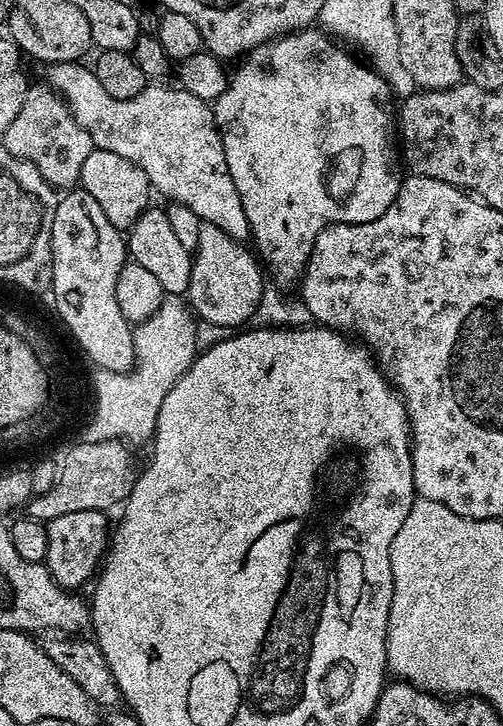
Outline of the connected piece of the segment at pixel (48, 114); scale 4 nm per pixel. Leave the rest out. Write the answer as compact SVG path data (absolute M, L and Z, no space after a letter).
M44 82L33 83L29 87L28 92L24 95L22 110L18 110L18 114L14 114L14 122L10 122L6 134L2 137L2 146L10 154L14 154L17 161L35 166L42 174L42 178L46 178L46 182L57 190L72 190L79 185L82 162L86 162L86 158L90 158L94 147L90 134L86 134L86 130L82 130L82 126L78 126L78 122L72 116L72 111L69 110L63 98Z

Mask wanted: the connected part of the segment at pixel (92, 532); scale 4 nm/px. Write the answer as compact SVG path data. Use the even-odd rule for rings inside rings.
M78 511L47 521L48 541L43 563L47 564L48 572L57 585L64 589L78 590L91 575L93 577L97 573L110 542L110 528L107 528L106 517L100 511Z

